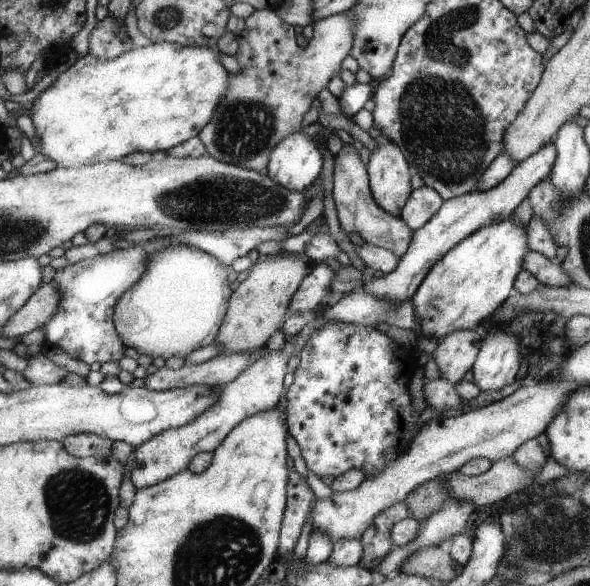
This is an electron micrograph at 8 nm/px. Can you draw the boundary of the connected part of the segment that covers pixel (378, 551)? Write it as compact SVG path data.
M402 500L400 503L392 504L391 508L386 508L380 515L372 520L372 525L364 532L360 538L364 552L360 558L359 566L370 569L376 567L384 556L391 552L394 547L392 542L389 541L389 535L392 528L395 527L400 520L412 517L411 509L408 504Z

